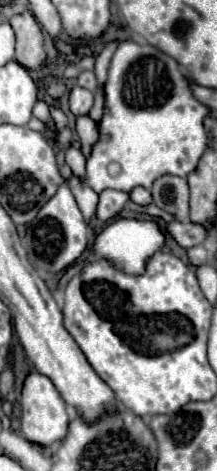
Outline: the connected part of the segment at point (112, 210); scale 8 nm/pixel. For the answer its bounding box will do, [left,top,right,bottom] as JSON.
[96,189,130,221]

